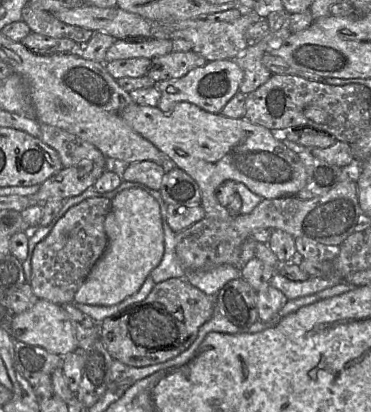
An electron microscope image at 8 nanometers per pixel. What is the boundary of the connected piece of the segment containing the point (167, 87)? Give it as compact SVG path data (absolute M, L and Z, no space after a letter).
M233 59L207 61L202 67L189 71L178 79L164 80L155 83L161 97L158 108L163 112L169 112L179 102L189 102L201 109L219 114L227 102L239 91L244 72Z

